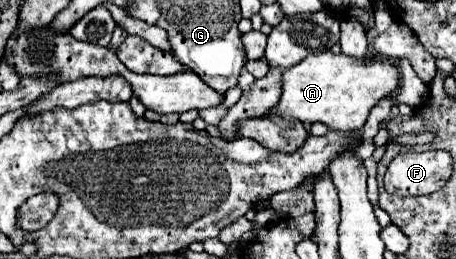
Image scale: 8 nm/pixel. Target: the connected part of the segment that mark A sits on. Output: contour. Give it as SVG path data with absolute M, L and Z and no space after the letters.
M332 51L310 53L302 63L284 71L284 89L280 103L270 111L282 117L294 117L304 125L324 123L334 131L362 129L370 109L400 85L400 71L388 59L352 59Z

